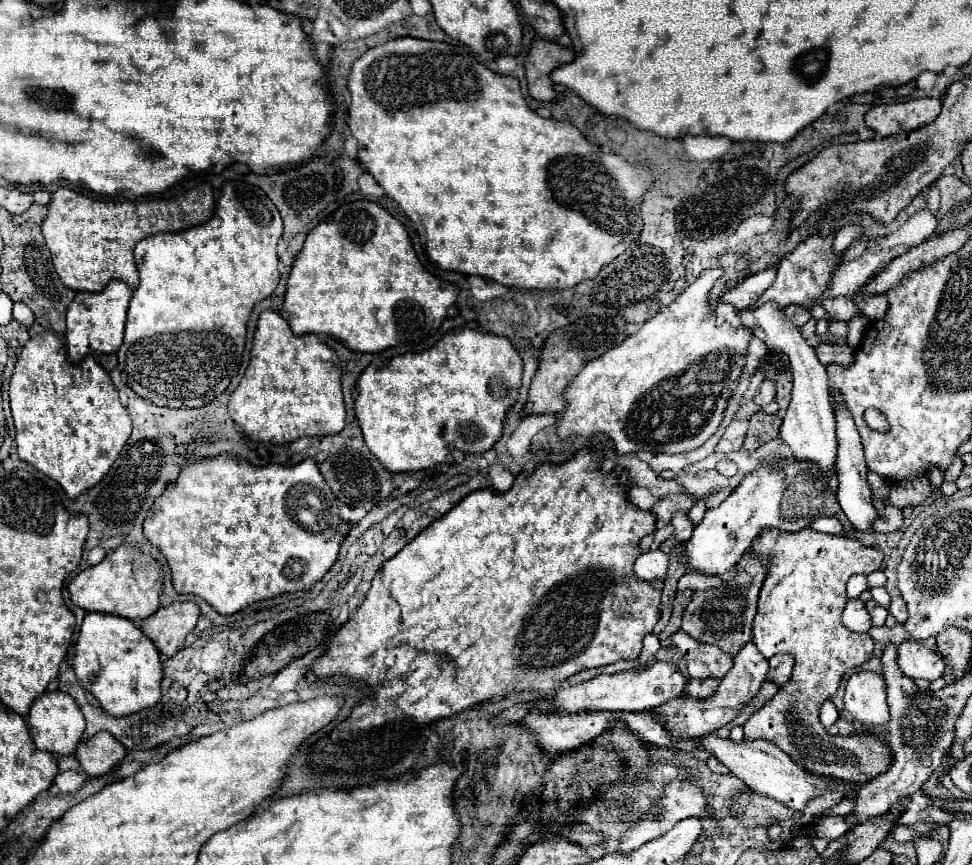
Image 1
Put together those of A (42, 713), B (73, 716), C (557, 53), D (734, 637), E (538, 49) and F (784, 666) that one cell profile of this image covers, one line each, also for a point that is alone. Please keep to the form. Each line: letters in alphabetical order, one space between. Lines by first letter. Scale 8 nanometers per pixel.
A B
C E
D
F

